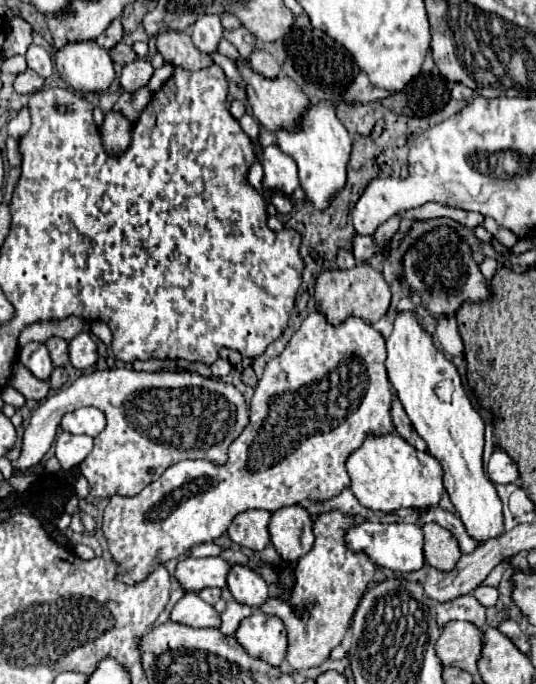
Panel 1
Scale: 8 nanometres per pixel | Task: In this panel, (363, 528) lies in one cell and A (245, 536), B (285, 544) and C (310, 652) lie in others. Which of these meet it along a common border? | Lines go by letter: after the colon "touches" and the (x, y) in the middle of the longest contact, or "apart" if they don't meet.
A: apart
B: apart
C: touches (357, 552)

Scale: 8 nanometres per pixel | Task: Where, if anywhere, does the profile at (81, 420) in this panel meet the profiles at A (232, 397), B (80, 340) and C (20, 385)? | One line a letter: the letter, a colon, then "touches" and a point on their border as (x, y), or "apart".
A: touches (84, 406)
B: apart
C: apart

